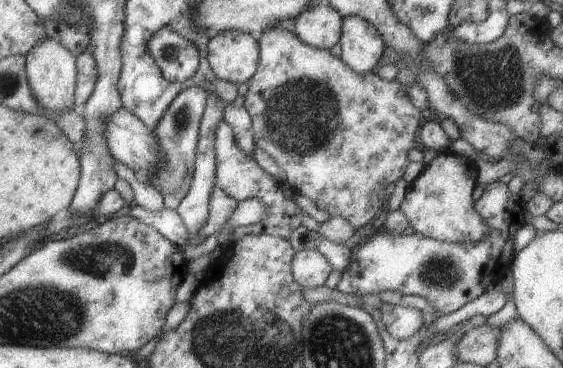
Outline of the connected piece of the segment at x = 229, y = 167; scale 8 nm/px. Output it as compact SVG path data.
M223 119L218 122L214 136L214 153L215 153L215 184L220 186L231 198L236 201L242 201L246 198L258 198L262 200L267 207L266 217L259 221L256 227L252 228L233 228L229 233L228 241L220 244L221 251L226 249L229 244L234 243L245 235L268 234L281 237L288 240L292 230L300 222L299 214L303 212L295 201L291 201L290 193L287 188L279 186L278 181L263 171L255 163L251 155L245 154L241 148L237 147L233 139L233 131Z

